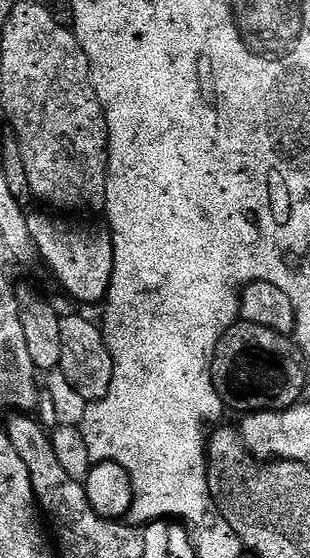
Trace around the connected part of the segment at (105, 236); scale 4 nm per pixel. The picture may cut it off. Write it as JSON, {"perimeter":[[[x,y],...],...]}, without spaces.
{"perimeter":[[[29,217],[29,234],[36,256],[45,260],[46,267],[75,300],[104,302],[112,283],[112,236],[104,228],[92,229],[89,225],[76,225],[76,220],[57,217]]]}

